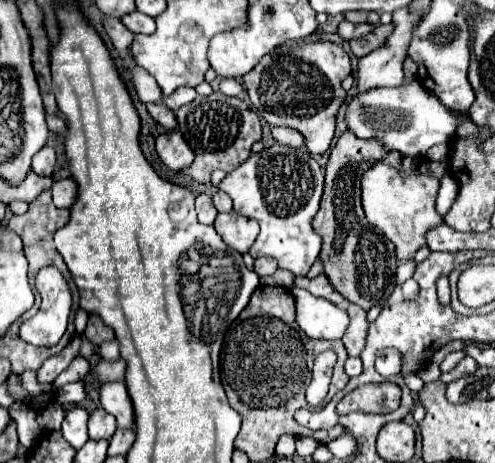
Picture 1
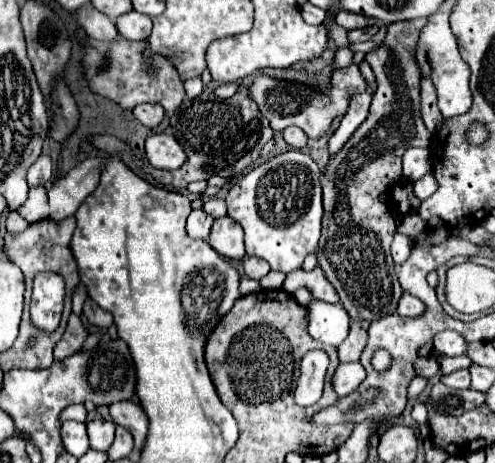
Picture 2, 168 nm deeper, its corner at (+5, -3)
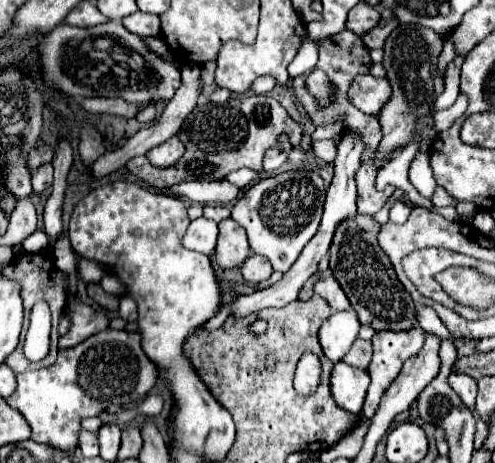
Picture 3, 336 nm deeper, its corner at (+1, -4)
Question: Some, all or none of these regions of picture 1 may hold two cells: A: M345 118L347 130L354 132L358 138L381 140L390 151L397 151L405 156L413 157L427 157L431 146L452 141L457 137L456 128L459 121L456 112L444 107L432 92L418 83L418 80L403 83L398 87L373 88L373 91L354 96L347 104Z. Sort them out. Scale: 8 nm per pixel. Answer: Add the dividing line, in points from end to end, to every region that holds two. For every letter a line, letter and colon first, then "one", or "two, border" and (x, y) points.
A: one

